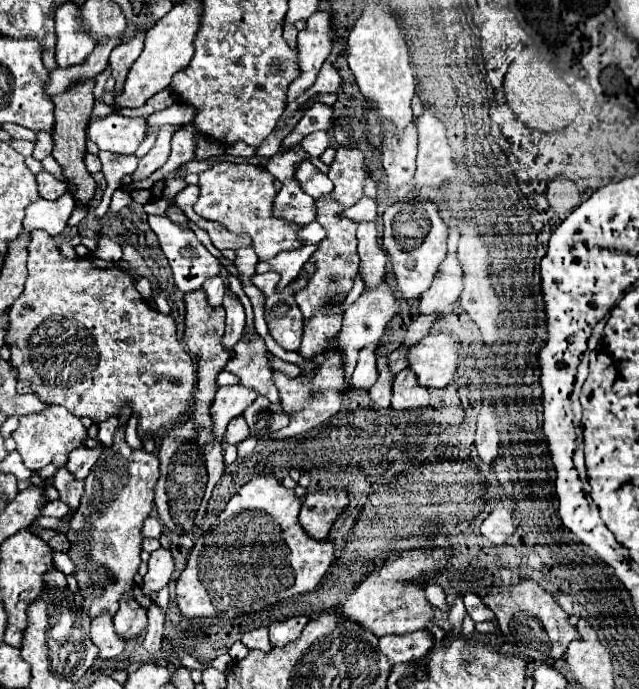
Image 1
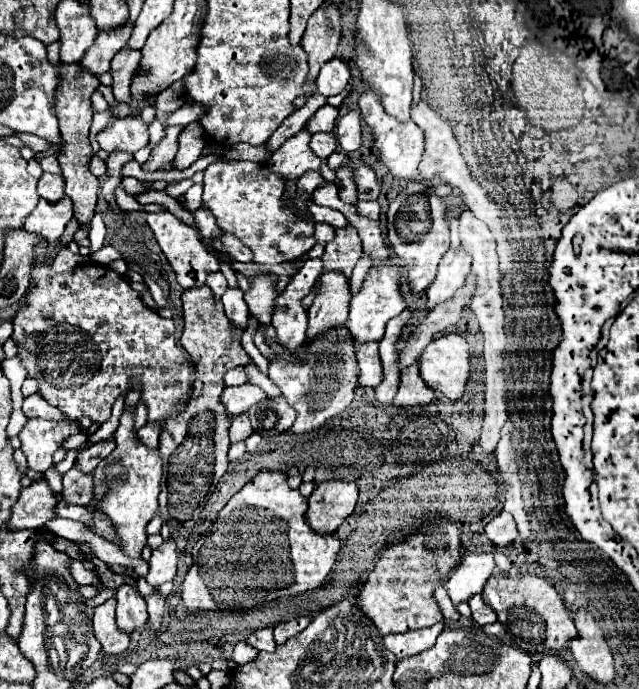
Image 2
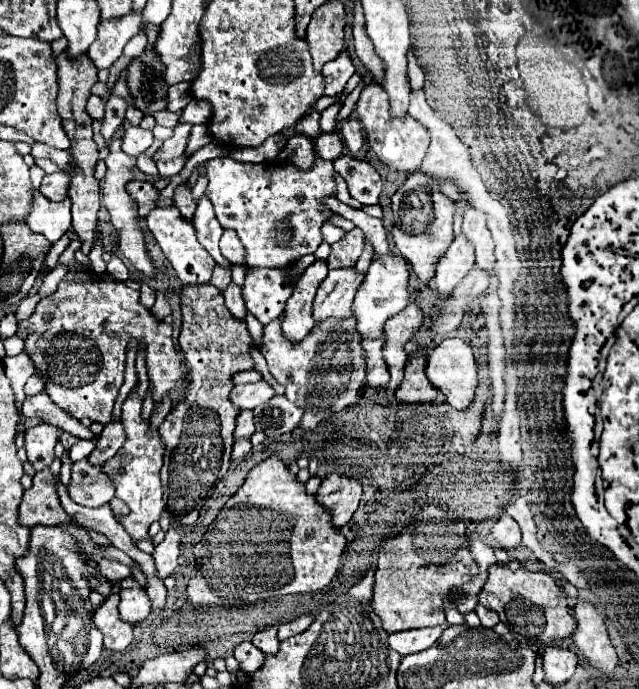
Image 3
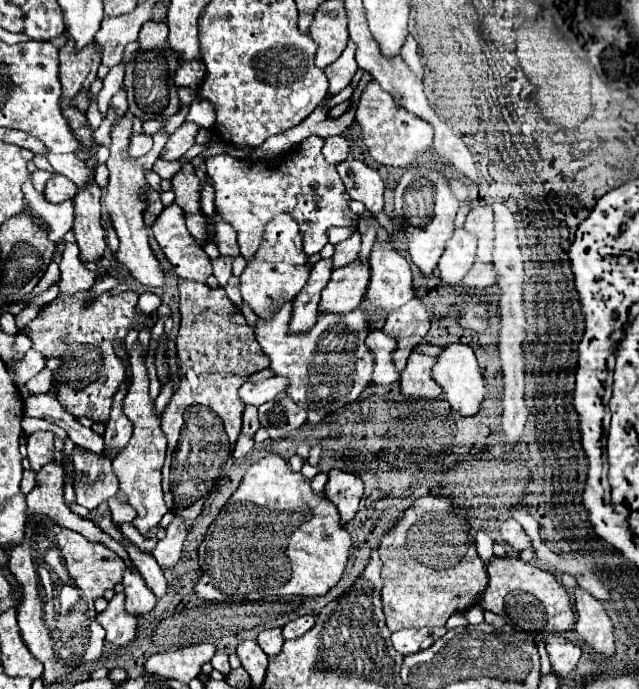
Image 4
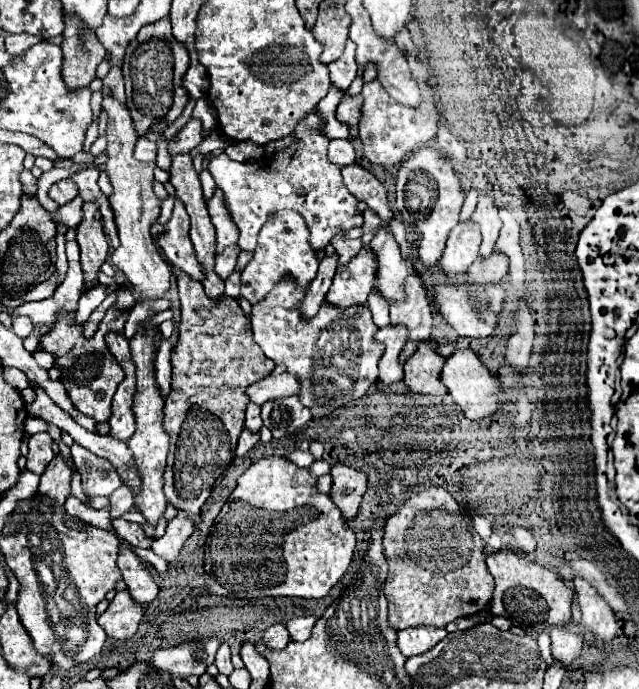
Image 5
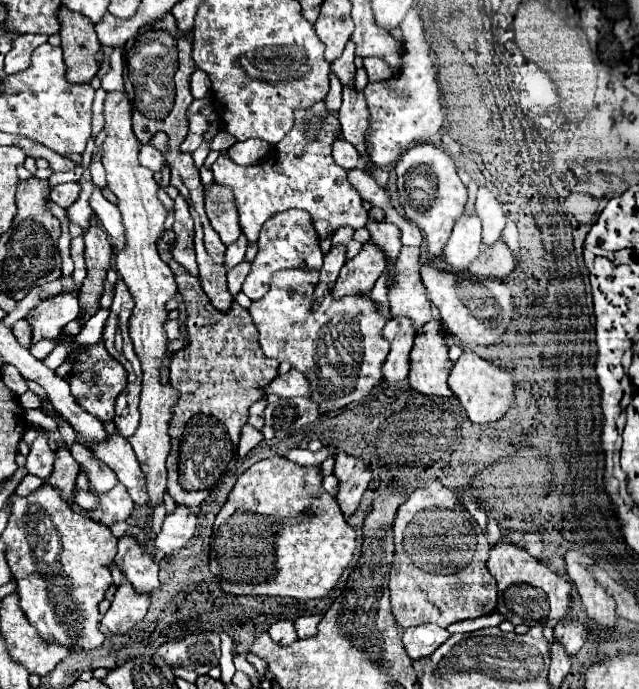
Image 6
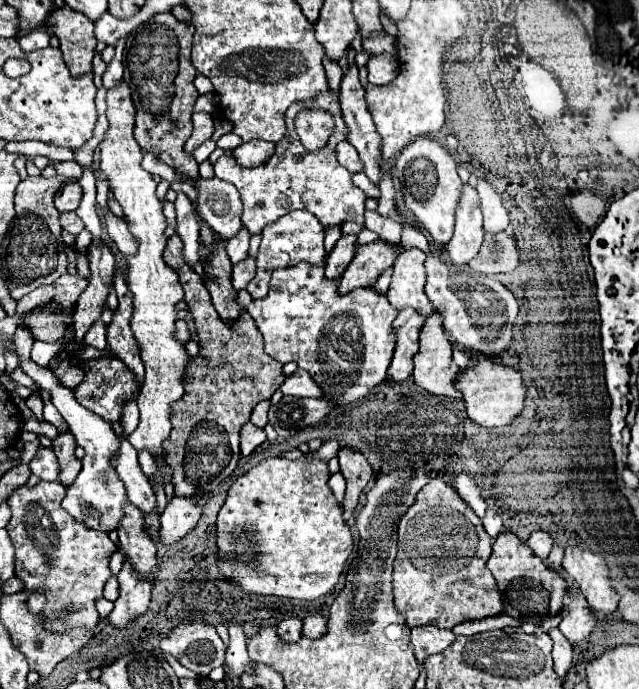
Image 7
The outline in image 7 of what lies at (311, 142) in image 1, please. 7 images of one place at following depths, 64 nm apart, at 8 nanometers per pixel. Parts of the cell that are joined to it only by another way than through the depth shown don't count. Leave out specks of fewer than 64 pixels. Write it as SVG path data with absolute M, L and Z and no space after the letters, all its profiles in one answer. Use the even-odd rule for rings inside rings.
M340 142L340 146L336 148L338 152L338 162L348 168L350 172L362 172L362 162L360 162L360 156L356 152L356 148L350 144L350 142Z

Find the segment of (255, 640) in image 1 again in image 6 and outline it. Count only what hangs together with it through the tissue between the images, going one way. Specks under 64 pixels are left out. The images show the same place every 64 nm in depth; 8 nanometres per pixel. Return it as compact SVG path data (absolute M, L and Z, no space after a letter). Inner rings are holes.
M280 620L280 622L276 622L276 624L272 624L272 628L268 632L270 632L270 636L272 636L272 640L276 644L284 644L286 646L286 644L292 644L292 642L298 640L296 628L294 628L292 620Z

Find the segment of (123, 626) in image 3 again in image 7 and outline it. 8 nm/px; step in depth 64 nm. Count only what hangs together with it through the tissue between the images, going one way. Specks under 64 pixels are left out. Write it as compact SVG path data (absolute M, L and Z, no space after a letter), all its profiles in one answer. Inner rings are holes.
M124 562L122 570L118 572L118 580L120 580L120 596L114 602L114 610L108 616L108 620L110 626L124 628L138 614L144 614L144 610L148 608L152 580L136 574L136 570L128 562Z

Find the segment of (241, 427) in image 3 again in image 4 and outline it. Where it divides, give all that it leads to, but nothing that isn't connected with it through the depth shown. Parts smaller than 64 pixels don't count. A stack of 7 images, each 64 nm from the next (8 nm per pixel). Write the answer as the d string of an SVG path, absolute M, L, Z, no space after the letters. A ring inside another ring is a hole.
M246 406L244 418L242 418L242 434L254 436L258 428L260 428L260 422L258 422L258 408L256 408L256 406Z

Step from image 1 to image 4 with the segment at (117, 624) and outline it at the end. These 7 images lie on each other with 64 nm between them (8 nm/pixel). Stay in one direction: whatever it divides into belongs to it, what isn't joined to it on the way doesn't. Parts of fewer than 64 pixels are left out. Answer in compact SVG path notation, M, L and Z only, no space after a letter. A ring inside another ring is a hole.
M130 568L124 570L124 594L126 594L126 610L140 616L150 612L156 606L154 592L146 586L140 572L132 572Z

